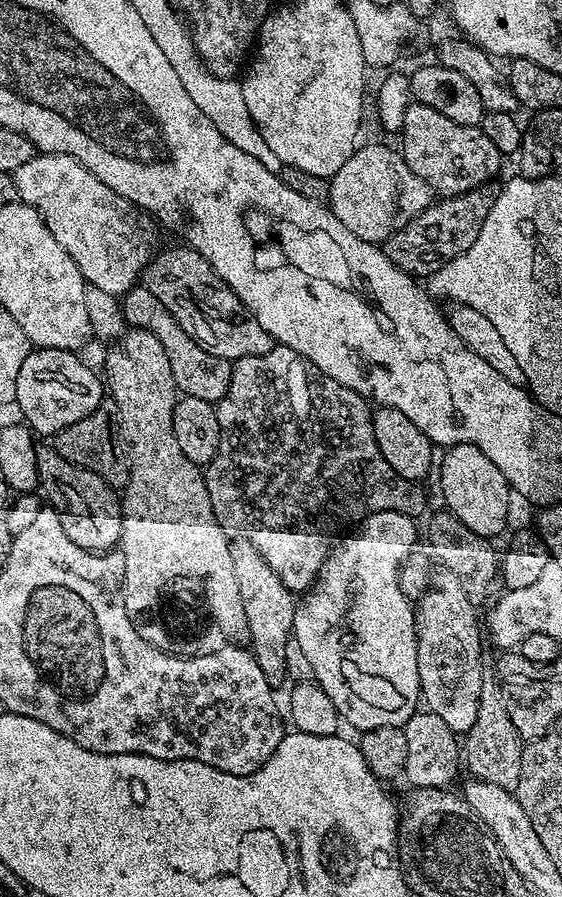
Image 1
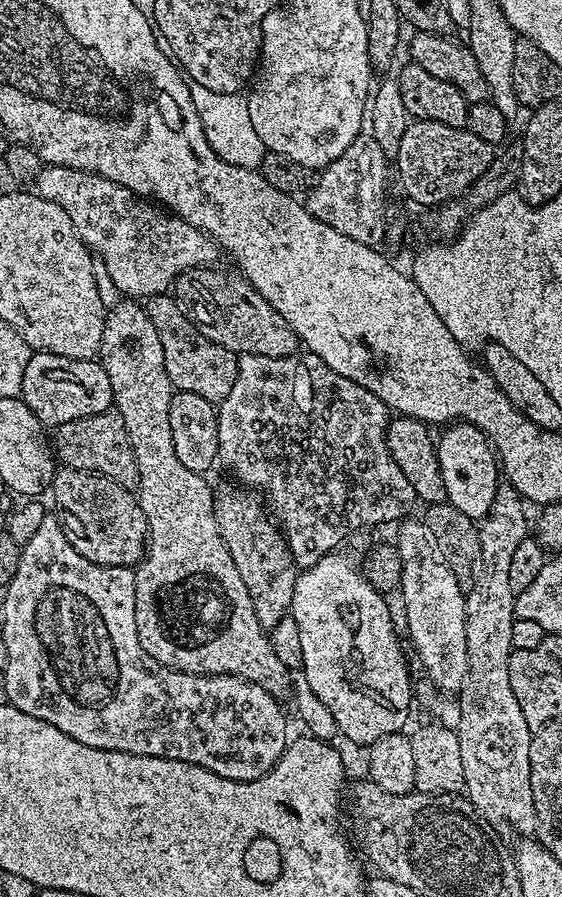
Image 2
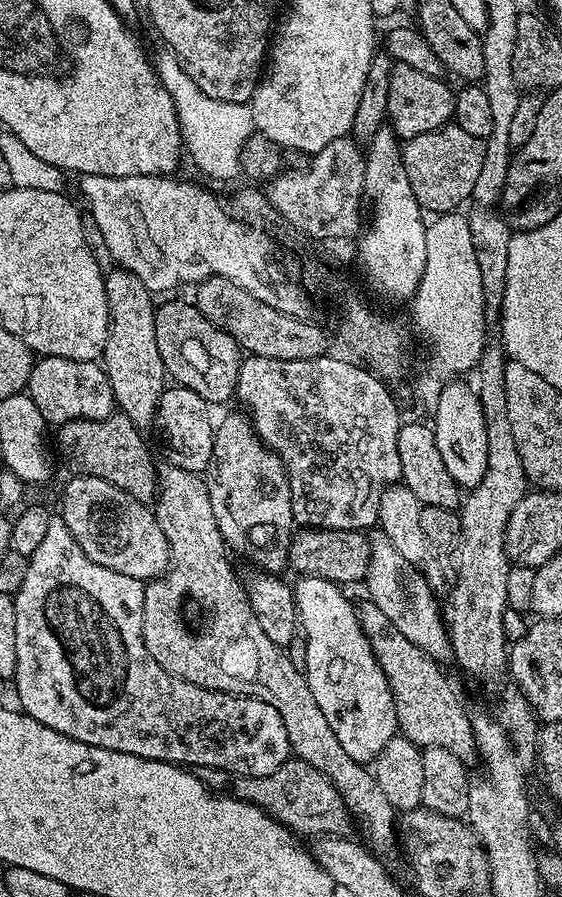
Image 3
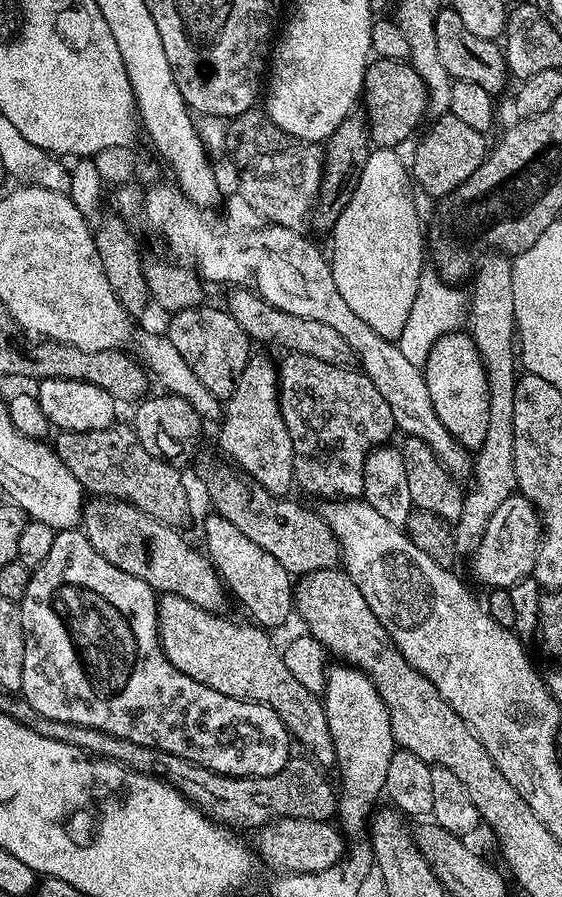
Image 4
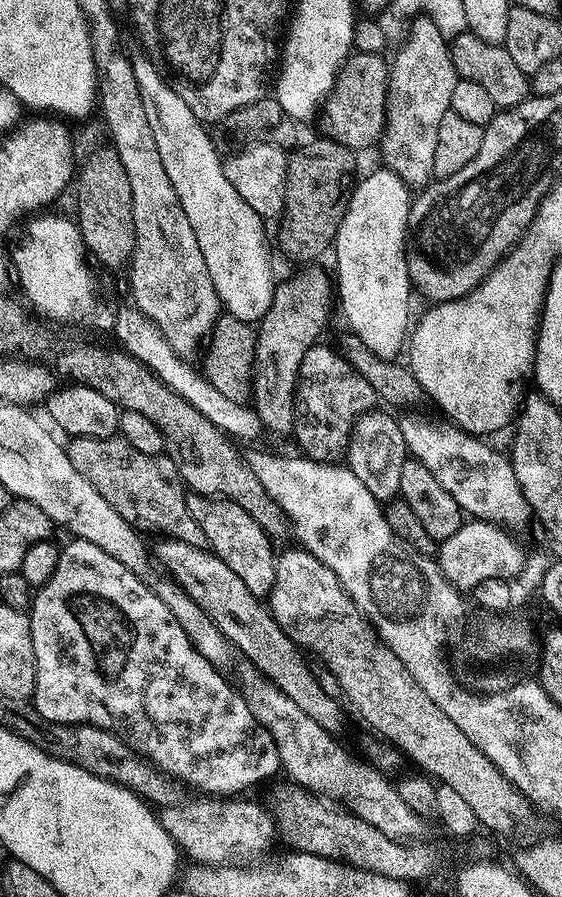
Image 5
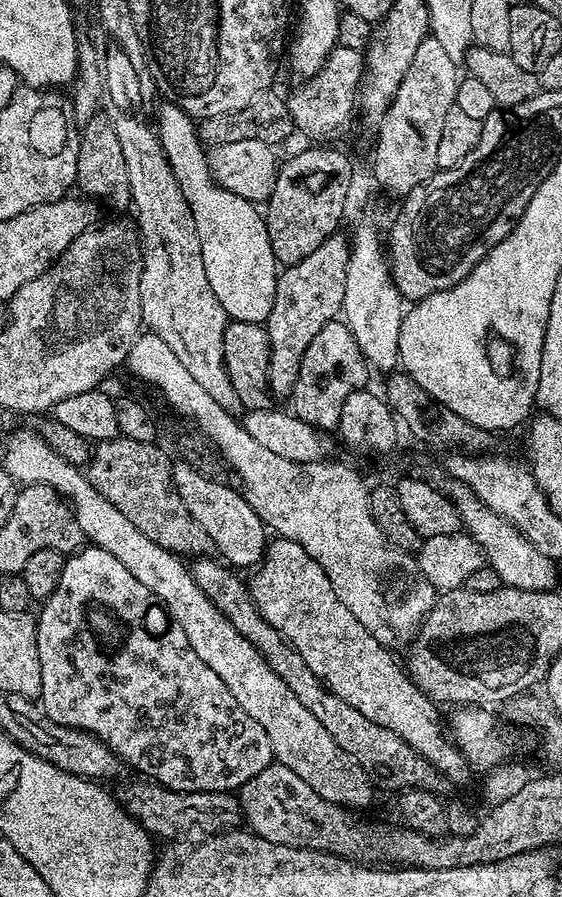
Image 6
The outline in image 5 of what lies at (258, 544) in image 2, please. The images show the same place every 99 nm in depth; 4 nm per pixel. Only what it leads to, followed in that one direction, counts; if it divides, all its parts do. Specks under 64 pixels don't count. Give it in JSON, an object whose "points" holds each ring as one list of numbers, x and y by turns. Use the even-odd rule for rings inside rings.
{"points":[[324,276,317,280,288,280,277,283,276,293,270,302,270,310,258,322,256,328,256,345,250,377,250,404,254,409,257,421,272,432,292,432,292,416,296,413,296,380,300,377,302,358,306,350,321,339,324,323,328,320,328,299,333,299,334,288]]}

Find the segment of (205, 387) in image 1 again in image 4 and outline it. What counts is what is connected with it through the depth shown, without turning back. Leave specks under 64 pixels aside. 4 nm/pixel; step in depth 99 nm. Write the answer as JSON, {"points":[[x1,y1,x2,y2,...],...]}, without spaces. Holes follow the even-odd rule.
{"points":[[223,307,184,308,171,317,172,320,166,328,170,342,174,342,178,354,182,354,186,366,194,370,198,382,210,390,218,398,227,398,232,395,238,374,246,366,248,357,253,355,254,344,248,339,246,330,234,322,234,318]]}

